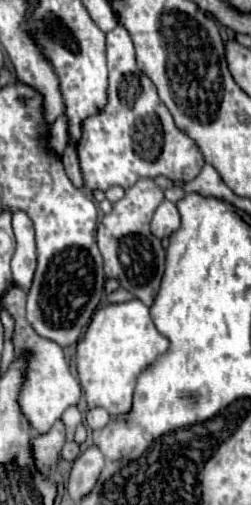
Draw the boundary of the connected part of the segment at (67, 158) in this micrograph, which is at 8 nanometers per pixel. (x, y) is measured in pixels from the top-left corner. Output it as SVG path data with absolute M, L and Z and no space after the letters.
M66 146L64 154L62 154L62 164L64 164L64 170L66 170L68 178L72 180L72 184L76 188L82 188L84 182L82 182L82 172L80 172L80 166L78 166L78 156L76 156L74 146Z

